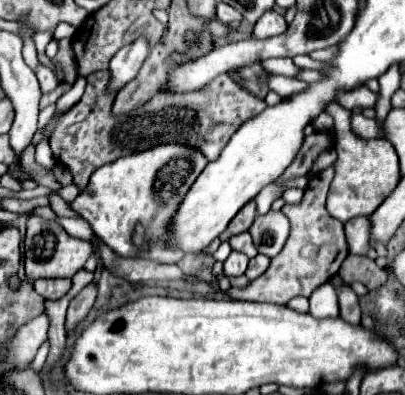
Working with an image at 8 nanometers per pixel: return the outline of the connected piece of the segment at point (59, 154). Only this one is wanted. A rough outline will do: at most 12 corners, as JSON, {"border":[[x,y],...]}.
{"border":[[108,70],[56,122],[54,160],[84,192],[96,168],[156,144],[220,156],[264,100],[216,76],[114,116]]}

